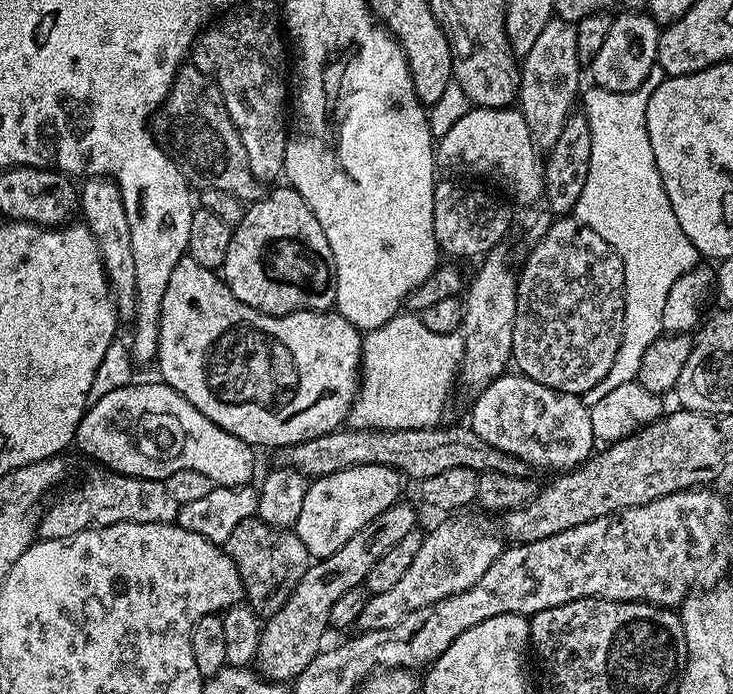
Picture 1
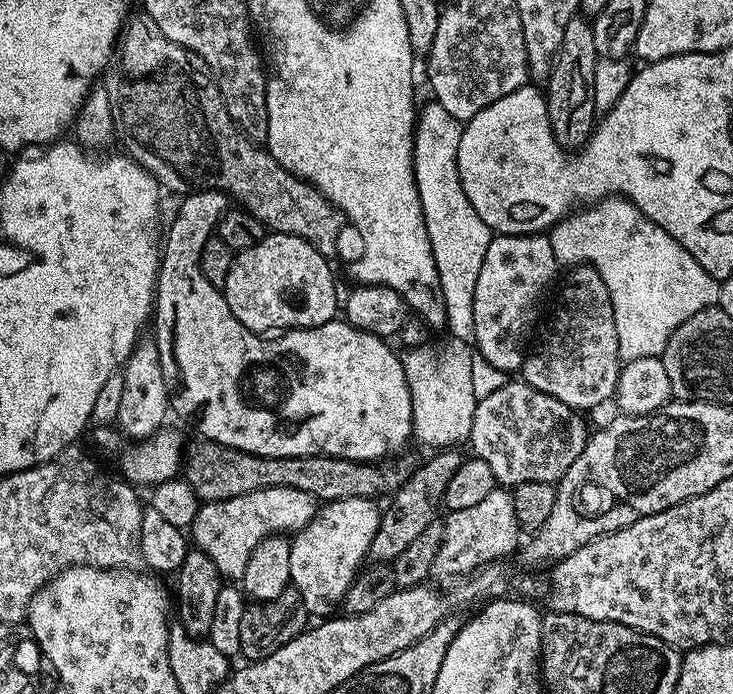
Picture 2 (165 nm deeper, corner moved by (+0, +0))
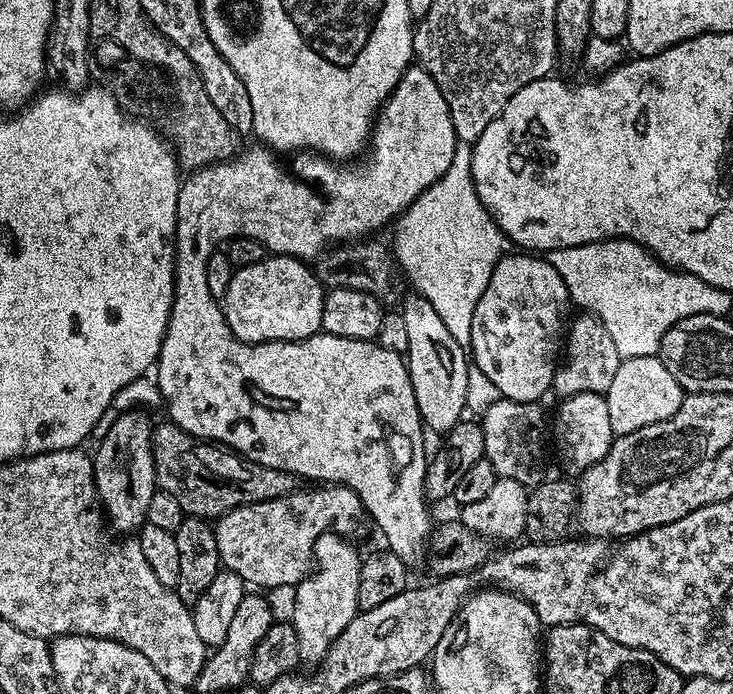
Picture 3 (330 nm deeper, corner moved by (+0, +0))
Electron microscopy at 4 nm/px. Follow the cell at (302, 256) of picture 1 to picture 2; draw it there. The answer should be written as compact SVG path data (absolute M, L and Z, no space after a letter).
M269 231L259 242L254 246L250 246L246 250L235 253L232 257L232 265L230 266L230 274L226 274L226 282L222 289L226 302L228 303L228 311L231 319L235 323L246 326L251 332L257 334L268 334L273 330L291 330L293 328L313 328L314 326L322 326L323 324L333 323L335 314L338 312L338 300L336 304L336 280L332 277L332 268L328 265L329 257L323 252L319 252L309 240L302 236L295 236L294 234L286 232Z

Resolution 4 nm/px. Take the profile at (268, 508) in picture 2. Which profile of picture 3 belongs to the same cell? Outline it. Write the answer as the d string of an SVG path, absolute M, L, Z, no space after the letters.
M340 485L317 488L320 489L300 488L282 498L236 507L219 517L214 527L223 569L238 574L254 588L292 588L311 572L318 537L333 532L337 536L356 538L368 518L356 492Z

